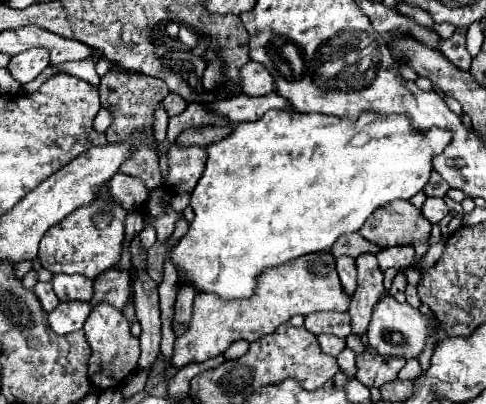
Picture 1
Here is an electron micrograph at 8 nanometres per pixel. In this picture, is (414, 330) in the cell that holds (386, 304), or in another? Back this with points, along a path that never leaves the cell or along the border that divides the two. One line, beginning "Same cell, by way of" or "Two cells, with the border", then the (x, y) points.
Same cell, by way of (398, 316)

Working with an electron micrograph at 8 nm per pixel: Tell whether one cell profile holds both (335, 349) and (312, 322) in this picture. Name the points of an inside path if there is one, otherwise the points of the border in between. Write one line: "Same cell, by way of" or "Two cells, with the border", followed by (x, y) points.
Two cells, with the border (318, 336), (324, 334), (333, 334), (337, 337), (345, 338)

